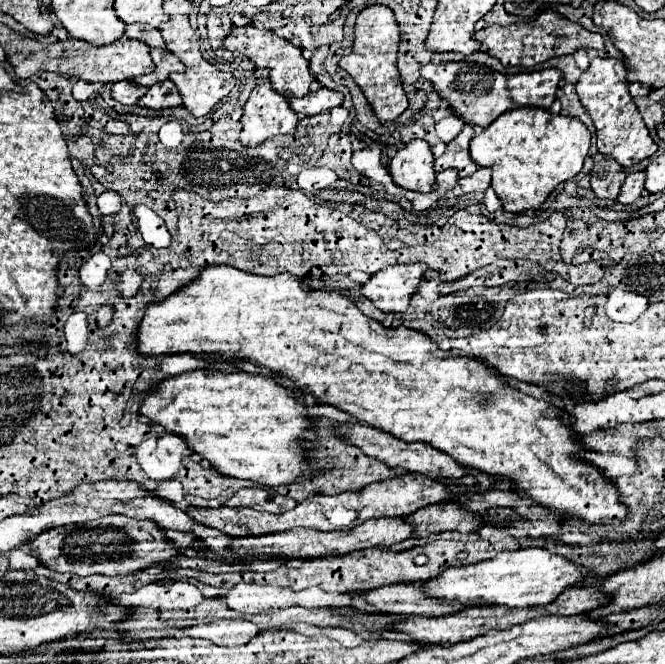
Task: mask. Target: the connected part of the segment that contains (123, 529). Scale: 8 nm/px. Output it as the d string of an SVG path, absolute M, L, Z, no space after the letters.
M121 514L89 520L81 526L61 526L45 530L37 534L37 538L29 542L29 546L31 554L35 554L43 566L55 572L73 572L77 576L133 576L145 566L167 562L169 558L179 554L155 522L133 520Z

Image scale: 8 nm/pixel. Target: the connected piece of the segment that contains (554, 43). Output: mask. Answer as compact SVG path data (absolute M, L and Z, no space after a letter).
M543 12L539 16L543 20L515 22L515 24L509 24L509 26L487 26L487 28L475 32L475 38L479 42L483 42L489 48L489 54L495 56L503 66L523 66L523 68L543 64L543 62L547 62L549 58L555 58L555 56L573 54L581 48L603 50L601 34L589 32L583 26L569 22L567 18L563 18L557 12Z

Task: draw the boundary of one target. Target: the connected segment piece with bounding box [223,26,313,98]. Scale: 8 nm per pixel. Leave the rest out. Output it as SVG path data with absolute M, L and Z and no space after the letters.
M245 26L245 28L233 28L233 32L225 38L223 46L227 50L239 50L243 52L255 66L259 68L269 68L271 70L271 86L275 92L281 96L305 96L309 94L309 86L313 82L313 76L309 72L307 60L301 56L301 50L287 42L285 38L279 38L275 32L267 28L255 28L255 26Z

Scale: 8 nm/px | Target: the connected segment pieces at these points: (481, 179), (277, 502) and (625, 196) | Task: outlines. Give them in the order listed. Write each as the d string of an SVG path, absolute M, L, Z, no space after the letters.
M479 168L475 174L461 178L457 186L453 188L455 196L463 196L469 192L485 192L491 186L491 170L489 168Z
M243 488L227 502L227 506L245 506L265 512L285 512L297 506L297 502L267 488Z
M645 172L627 174L627 180L625 180L625 184L623 184L617 200L619 200L621 204L631 204L631 202L635 202L635 200L641 196L643 188L645 188L643 184L645 184Z

